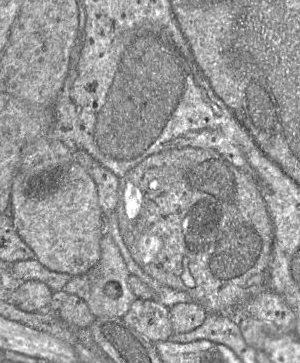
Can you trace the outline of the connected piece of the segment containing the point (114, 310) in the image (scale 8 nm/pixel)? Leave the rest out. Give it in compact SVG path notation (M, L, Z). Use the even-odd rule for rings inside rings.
M109 234L101 239L101 257L98 263L82 275L72 277L63 291L83 299L95 318L123 318L129 311L131 304L137 299L128 285L130 274L123 257Z

